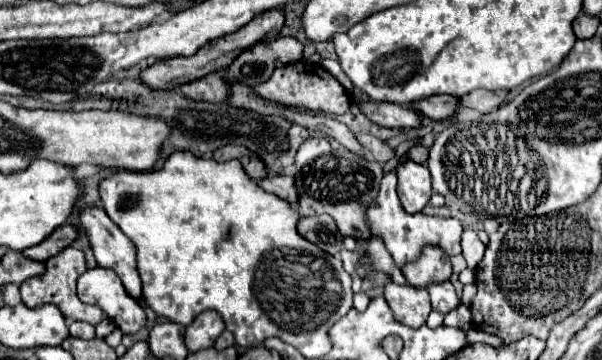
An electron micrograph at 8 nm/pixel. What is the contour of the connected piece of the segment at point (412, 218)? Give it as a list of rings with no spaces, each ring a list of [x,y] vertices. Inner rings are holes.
[[[394,170],[384,174],[380,192],[372,200],[372,204],[366,210],[366,220],[370,224],[370,234],[372,238],[380,238],[386,246],[386,250],[392,254],[394,264],[402,268],[408,262],[414,262],[420,258],[422,250],[426,246],[438,246],[442,248],[448,256],[460,254],[460,236],[462,236],[462,224],[456,218],[442,218],[442,216],[428,216],[424,212],[408,214],[396,194],[396,174]]]

